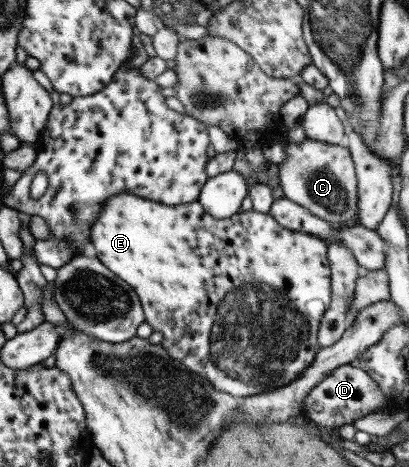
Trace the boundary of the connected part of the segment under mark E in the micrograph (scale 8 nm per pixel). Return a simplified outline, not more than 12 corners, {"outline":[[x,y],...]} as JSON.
{"outline":[[105,199],[96,257],[217,390],[301,376],[328,243]]}

